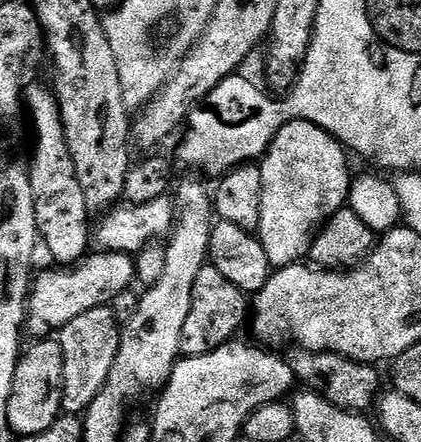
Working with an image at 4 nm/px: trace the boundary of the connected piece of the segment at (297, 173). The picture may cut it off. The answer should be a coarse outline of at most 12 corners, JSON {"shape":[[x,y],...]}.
{"shape":[[289,119],[259,164],[270,266],[304,262],[349,200],[347,150]]}

